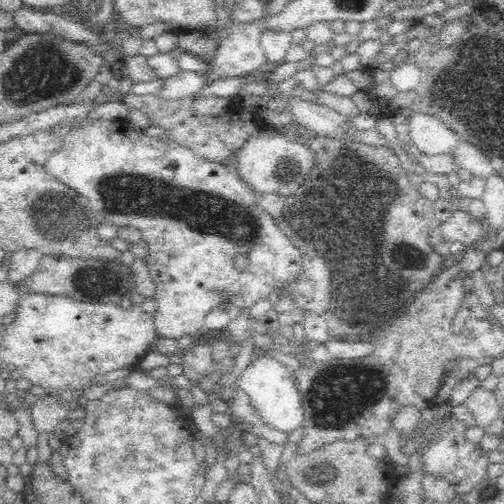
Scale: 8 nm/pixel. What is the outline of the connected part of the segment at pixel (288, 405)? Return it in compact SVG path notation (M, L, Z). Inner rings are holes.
M271 355L258 356L257 359L252 360L237 376L235 384L246 393L254 411L269 427L289 434L302 426L302 398L286 366L276 361Z

